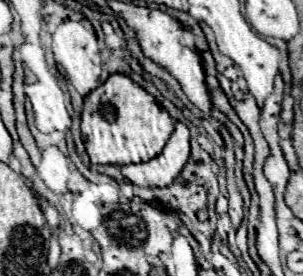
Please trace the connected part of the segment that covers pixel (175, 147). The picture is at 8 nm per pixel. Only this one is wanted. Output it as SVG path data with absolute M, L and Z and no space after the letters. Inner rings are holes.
M183 123L175 125L175 131L171 133L165 149L159 157L137 163L137 165L123 165L121 173L125 179L129 179L137 187L167 187L171 185L181 169L185 167L189 159L189 129Z

